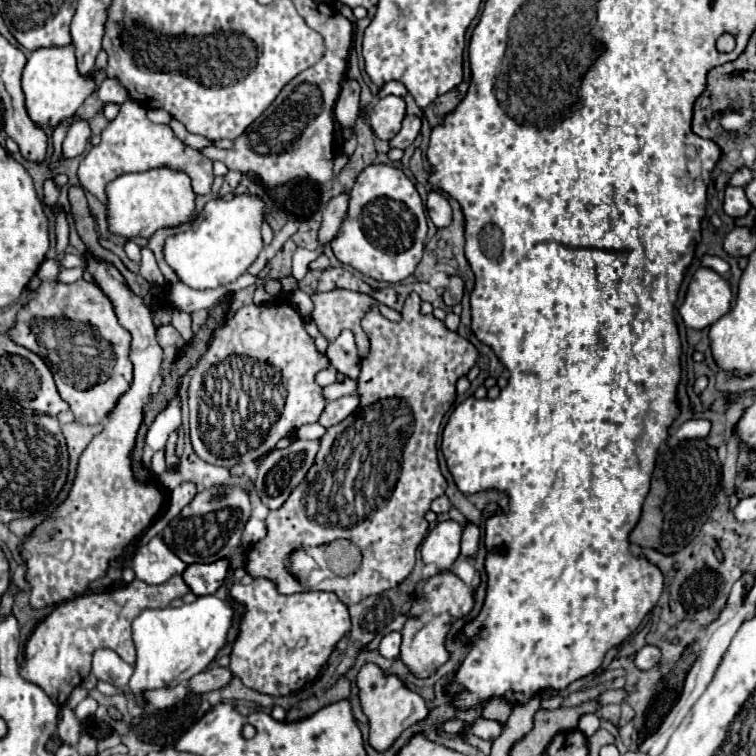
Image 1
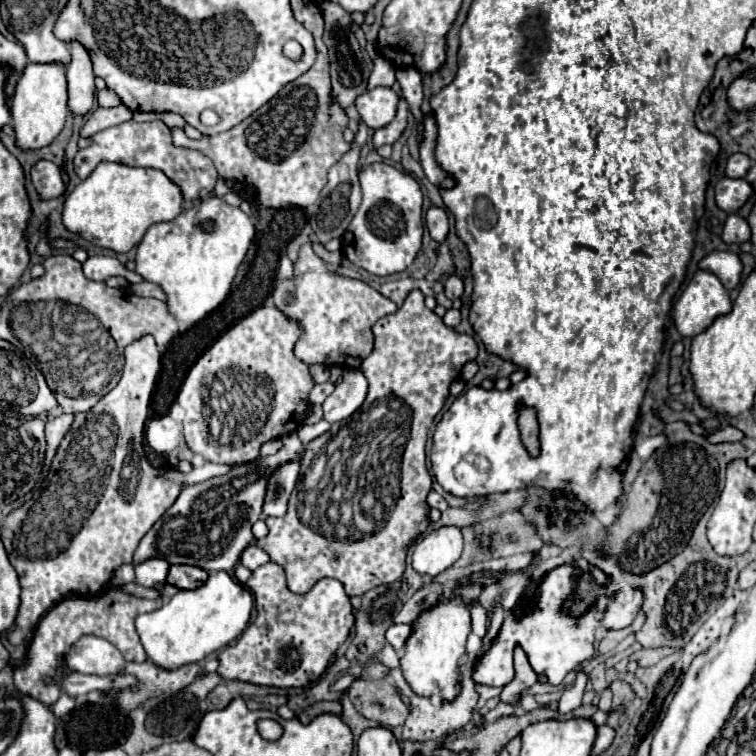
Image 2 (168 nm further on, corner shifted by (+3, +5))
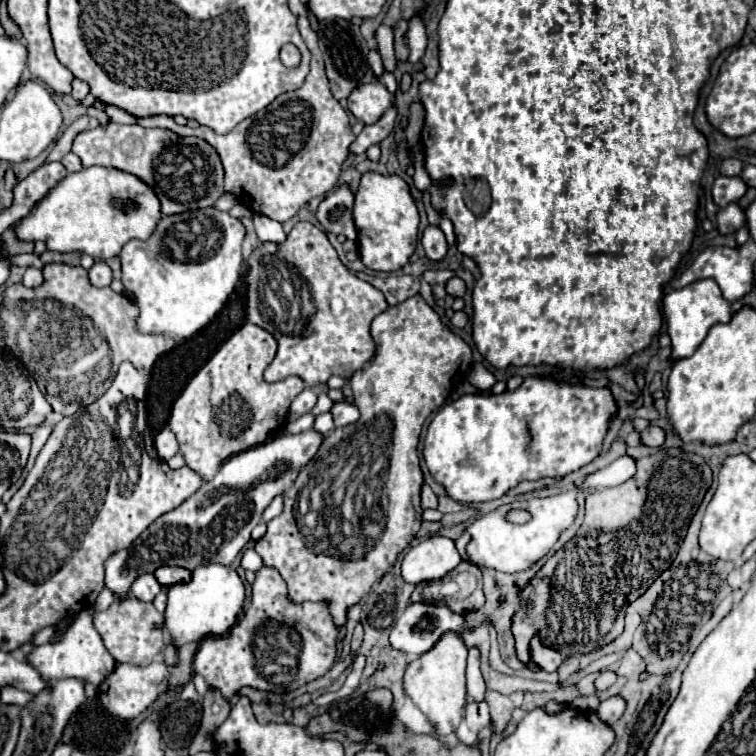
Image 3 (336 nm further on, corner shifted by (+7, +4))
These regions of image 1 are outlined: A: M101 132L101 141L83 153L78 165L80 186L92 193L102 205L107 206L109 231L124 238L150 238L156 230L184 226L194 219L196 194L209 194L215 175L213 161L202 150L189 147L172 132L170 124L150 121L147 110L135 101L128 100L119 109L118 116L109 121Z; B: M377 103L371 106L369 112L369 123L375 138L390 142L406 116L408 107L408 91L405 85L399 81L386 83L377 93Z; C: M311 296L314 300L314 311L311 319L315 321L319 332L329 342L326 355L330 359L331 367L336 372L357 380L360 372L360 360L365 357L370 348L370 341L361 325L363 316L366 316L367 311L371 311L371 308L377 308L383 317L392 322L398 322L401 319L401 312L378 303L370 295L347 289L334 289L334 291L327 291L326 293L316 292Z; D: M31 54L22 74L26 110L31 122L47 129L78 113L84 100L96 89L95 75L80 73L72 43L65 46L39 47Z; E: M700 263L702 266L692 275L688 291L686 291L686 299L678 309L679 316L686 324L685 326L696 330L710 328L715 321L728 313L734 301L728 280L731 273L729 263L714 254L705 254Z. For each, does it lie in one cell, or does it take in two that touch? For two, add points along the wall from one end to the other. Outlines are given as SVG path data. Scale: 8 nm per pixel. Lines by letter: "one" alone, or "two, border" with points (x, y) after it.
A: two, border (195, 194), (189, 177), (182, 170), (157, 166), (113, 178), (105, 186), (107, 205)
B: two, border (378, 99), (387, 94), (402, 96), (406, 99)
C: two, border (329, 342), (344, 329), (348, 329), (353, 335), (360, 358)
D: one
E: two, border (701, 267), (712, 268), (727, 279)

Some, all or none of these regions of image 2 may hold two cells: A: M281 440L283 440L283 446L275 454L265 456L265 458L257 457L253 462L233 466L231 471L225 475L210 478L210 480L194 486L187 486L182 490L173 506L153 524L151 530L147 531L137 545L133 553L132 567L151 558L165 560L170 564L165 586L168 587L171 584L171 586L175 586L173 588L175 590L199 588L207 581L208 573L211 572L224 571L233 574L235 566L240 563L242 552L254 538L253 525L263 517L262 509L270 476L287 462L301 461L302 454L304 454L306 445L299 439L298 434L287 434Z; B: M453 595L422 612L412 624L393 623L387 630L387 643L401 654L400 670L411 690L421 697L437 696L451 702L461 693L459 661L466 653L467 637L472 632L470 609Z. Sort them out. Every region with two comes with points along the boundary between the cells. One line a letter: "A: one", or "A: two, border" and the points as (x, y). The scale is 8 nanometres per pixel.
A: two, border (170, 565), (194, 565), (204, 569), (207, 573)
B: two, border (412, 624), (413, 629), (406, 639), (401, 653)

